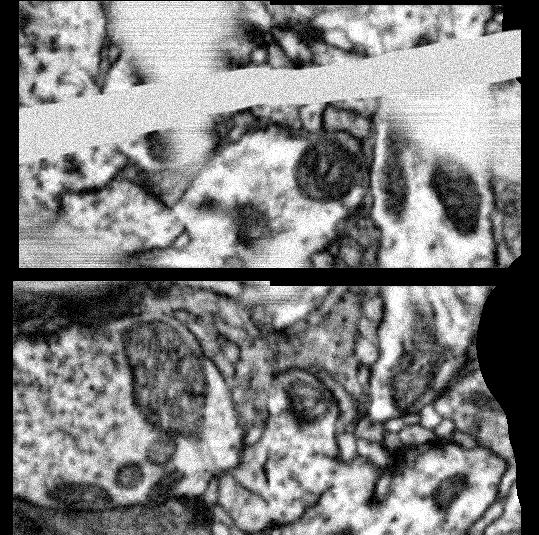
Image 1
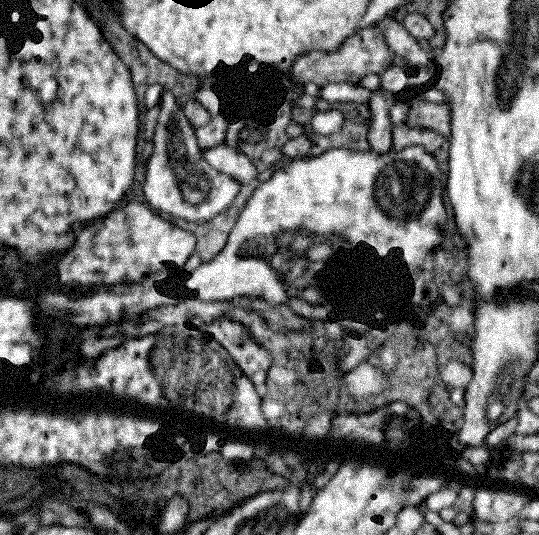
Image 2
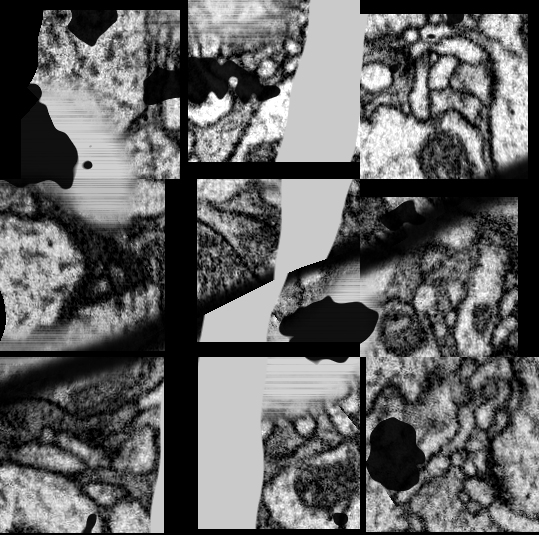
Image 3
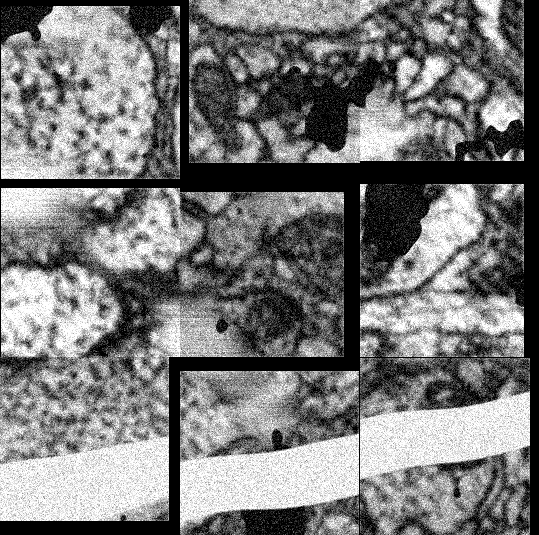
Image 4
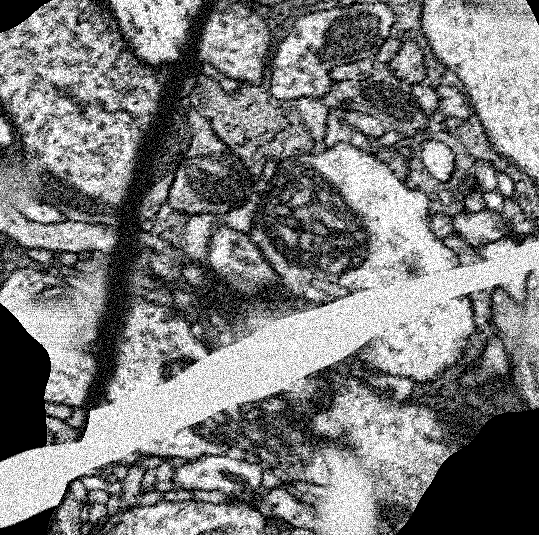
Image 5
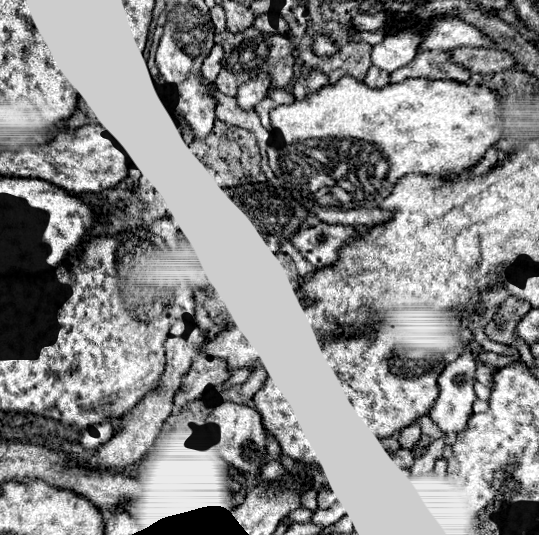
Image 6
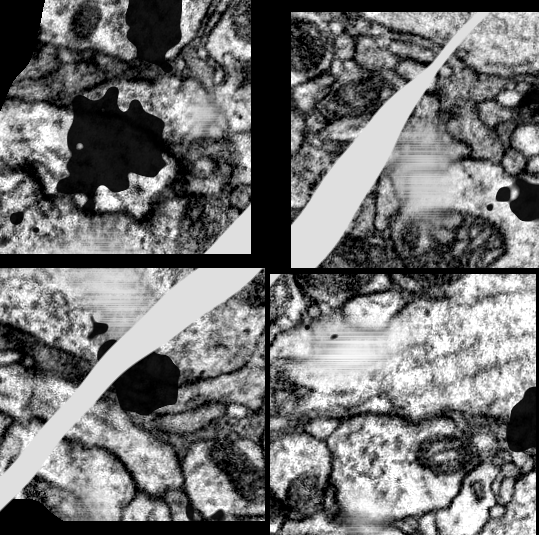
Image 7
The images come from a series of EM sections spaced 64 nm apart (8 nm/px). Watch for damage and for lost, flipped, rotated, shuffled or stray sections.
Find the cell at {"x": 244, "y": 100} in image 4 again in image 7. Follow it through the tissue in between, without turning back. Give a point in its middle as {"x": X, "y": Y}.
{"x": 305, "y": 96}

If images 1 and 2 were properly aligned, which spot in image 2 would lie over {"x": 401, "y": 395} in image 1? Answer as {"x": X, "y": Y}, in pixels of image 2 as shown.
{"x": 493, "y": 403}

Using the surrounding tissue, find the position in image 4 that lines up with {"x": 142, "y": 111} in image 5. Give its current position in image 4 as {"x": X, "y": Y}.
{"x": 142, "y": 365}

